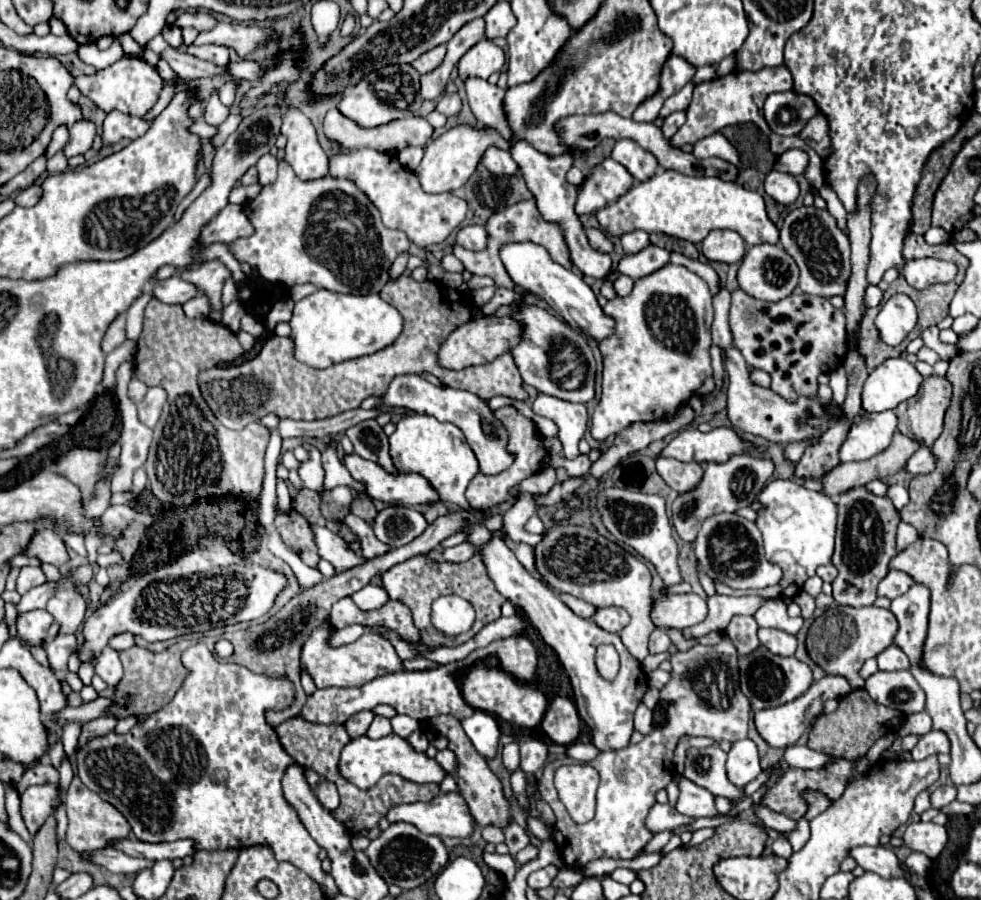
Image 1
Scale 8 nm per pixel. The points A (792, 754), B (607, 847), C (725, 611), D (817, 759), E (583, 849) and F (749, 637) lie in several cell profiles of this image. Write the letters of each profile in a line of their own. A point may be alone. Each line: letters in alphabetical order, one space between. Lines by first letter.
A D
B E
C
F

